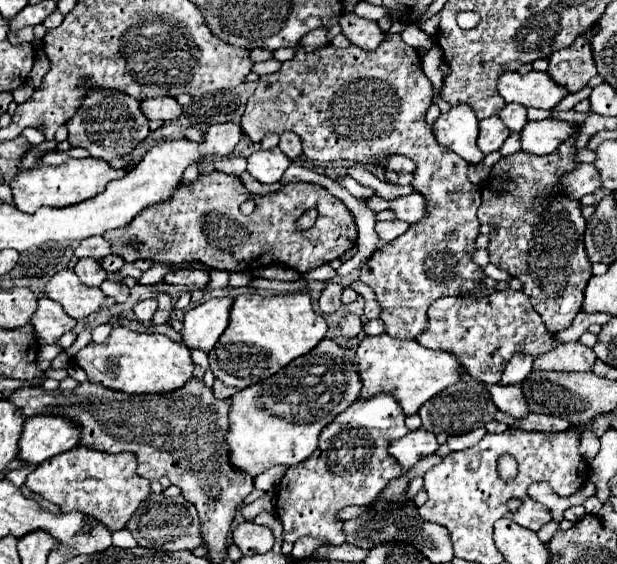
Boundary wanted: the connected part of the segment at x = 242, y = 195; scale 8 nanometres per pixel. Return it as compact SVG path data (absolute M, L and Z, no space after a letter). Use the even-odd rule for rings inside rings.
M213 170L211 174L199 176L195 184L177 188L165 204L141 212L133 224L105 232L103 238L111 244L113 254L121 256L125 262L203 262L209 268L227 272L251 272L281 264L305 276L313 268L329 264L351 250L357 242L357 234L351 210L319 184L285 184L277 192L257 196L251 194L237 176ZM249 198L253 198L255 210L243 216L239 206ZM311 208L319 212L317 222L313 228L299 232L295 220ZM131 242L137 242L135 248Z

